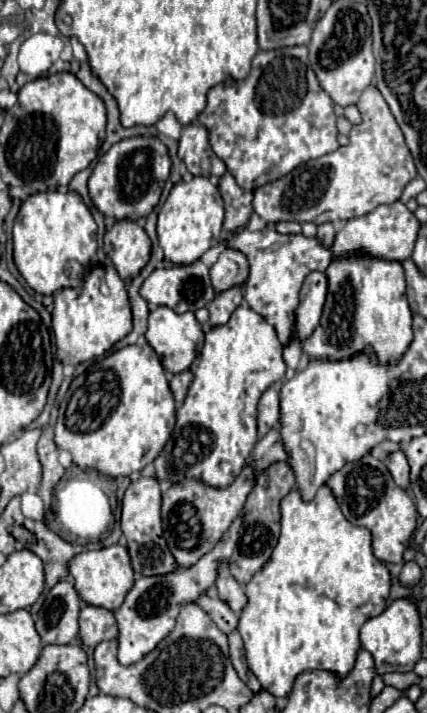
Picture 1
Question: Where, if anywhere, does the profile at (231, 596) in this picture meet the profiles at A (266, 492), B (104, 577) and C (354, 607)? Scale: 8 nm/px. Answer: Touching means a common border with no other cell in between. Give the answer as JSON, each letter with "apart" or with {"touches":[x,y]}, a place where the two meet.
{"A":{"touches":[234,577]},"B":"apart","C":{"touches":[245,597]}}

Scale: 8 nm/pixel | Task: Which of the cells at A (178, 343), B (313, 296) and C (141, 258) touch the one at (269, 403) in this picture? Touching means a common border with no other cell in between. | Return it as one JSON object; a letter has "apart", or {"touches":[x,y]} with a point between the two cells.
{"A":"apart","B":"apart","C":"apart"}

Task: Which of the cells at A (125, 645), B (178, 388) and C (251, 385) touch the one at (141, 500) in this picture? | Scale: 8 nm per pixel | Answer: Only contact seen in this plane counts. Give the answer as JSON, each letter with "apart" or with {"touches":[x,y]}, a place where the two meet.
{"A":{"touches":[157,575]},"B":"apart","C":{"touches":[157,480]}}

